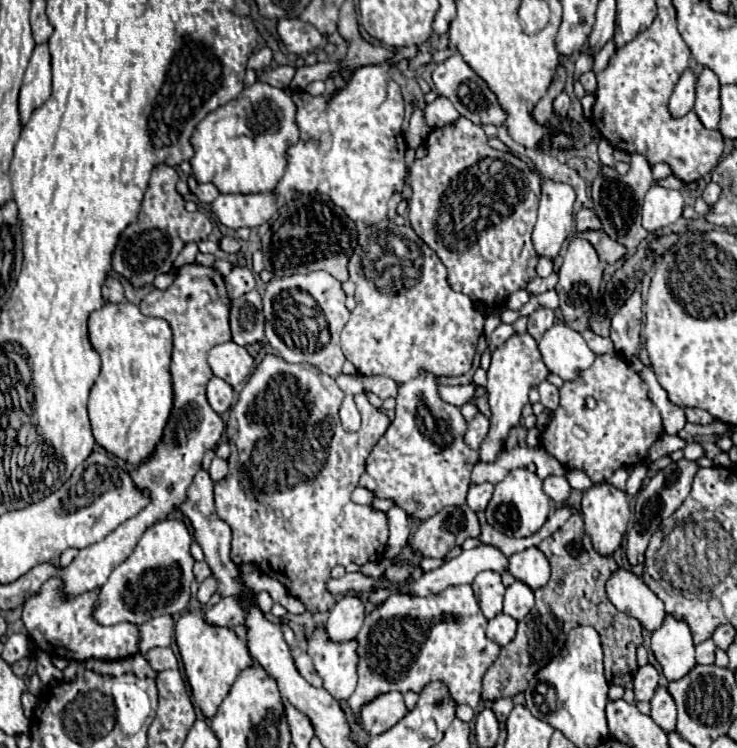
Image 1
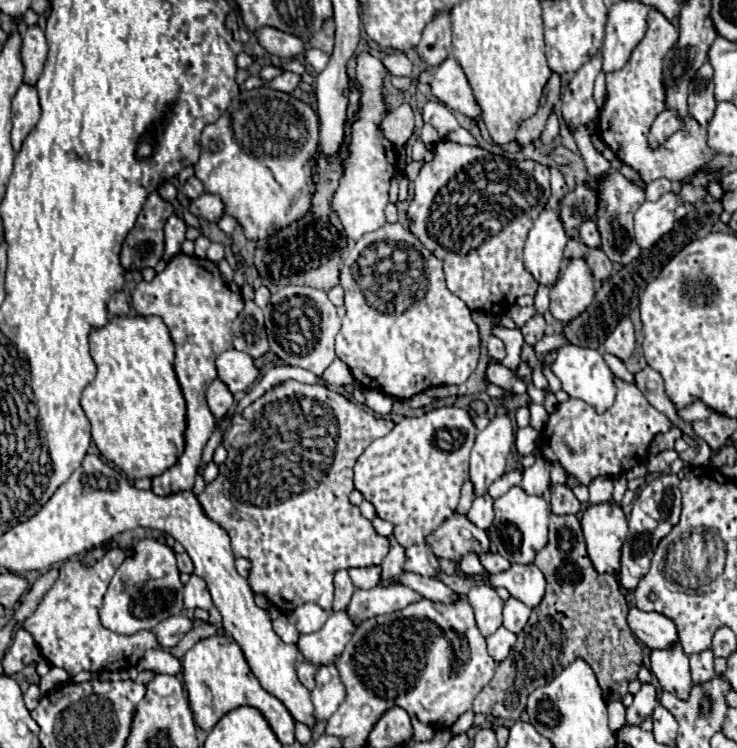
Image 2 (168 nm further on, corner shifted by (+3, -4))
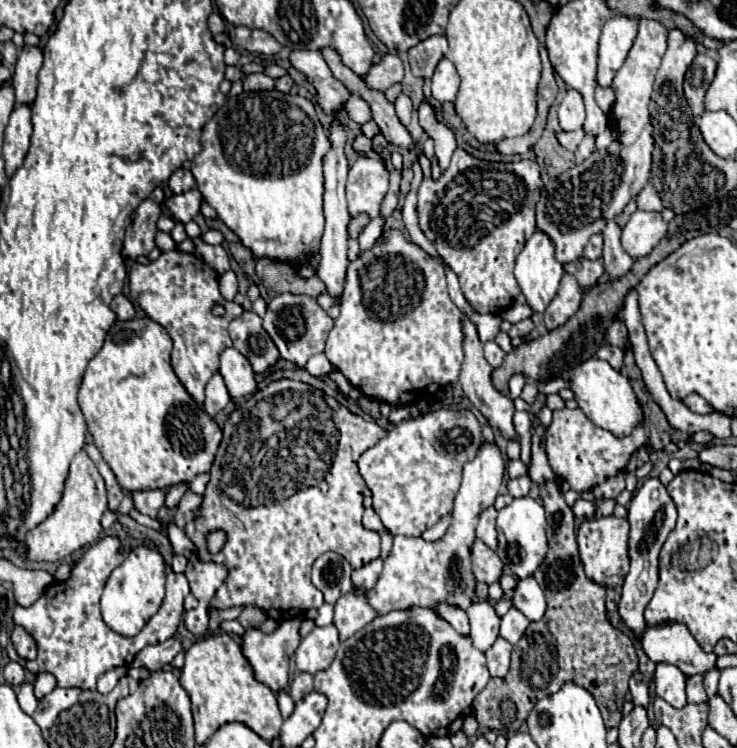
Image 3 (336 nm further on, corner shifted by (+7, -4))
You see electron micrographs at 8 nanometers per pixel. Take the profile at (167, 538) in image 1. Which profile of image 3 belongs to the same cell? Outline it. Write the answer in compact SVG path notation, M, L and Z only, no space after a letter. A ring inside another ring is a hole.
M134 547L122 565L118 565L104 587L102 599L100 599L100 611L104 623L126 637L134 637L152 615L158 613L162 601L164 601L164 585L166 585L166 573L164 573L164 559L158 551L150 547Z

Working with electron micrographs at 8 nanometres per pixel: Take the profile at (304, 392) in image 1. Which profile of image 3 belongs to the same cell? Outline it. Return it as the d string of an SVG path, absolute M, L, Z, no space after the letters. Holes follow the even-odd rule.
M280 379L280 385L292 385L292 389L272 389L272 393L284 393L284 397L260 397L260 401L250 395L248 401L230 415L222 429L224 437L216 461L210 469L212 481L216 481L220 489L212 489L214 483L208 483L202 507L192 523L184 527L184 533L196 545L202 561L218 561L230 567L228 579L210 601L214 609L254 605L270 613L268 617L286 621L304 611L318 609L324 603L320 589L310 581L312 563L322 553L334 551L344 555L354 569L380 557L378 533L362 525L362 489L366 485L356 469L356 459L384 437L386 429L350 413L336 399L306 383ZM214 531L224 531L227 535L222 551L216 555L208 553L208 534Z

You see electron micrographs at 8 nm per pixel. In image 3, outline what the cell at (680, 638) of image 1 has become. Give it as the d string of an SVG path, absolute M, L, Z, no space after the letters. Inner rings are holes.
M658 663L656 673L654 673L654 683L656 683L656 695L666 699L672 707L682 709L686 705L686 675L668 663Z

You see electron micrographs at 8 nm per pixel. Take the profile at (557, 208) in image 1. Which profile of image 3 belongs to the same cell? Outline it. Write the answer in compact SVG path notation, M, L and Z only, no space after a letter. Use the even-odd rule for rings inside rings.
M536 229L534 235L526 241L524 249L520 251L520 255L516 257L516 279L518 279L518 285L522 289L522 293L526 295L526 301L528 305L536 311L536 313L544 313L544 309L548 307L548 303L554 299L556 291L558 291L558 285L560 285L560 277L564 273L562 265L556 261L556 247L552 243L552 239Z

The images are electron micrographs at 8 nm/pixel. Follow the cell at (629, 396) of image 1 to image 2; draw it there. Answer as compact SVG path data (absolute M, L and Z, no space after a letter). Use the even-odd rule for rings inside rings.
M616 379L616 387L616 401L606 413L596 413L594 407L580 399L568 399L556 407L542 433L540 451L544 459L560 463L582 485L588 485L600 475L616 477L634 465L646 463L646 451L654 435L666 433L672 427L668 417L656 411L636 385Z

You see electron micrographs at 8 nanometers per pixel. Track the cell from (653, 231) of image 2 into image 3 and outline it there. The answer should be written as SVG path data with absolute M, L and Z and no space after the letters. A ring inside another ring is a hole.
M636 209L622 229L622 245L632 259L644 257L666 235L666 229L668 223L662 219L662 213Z

